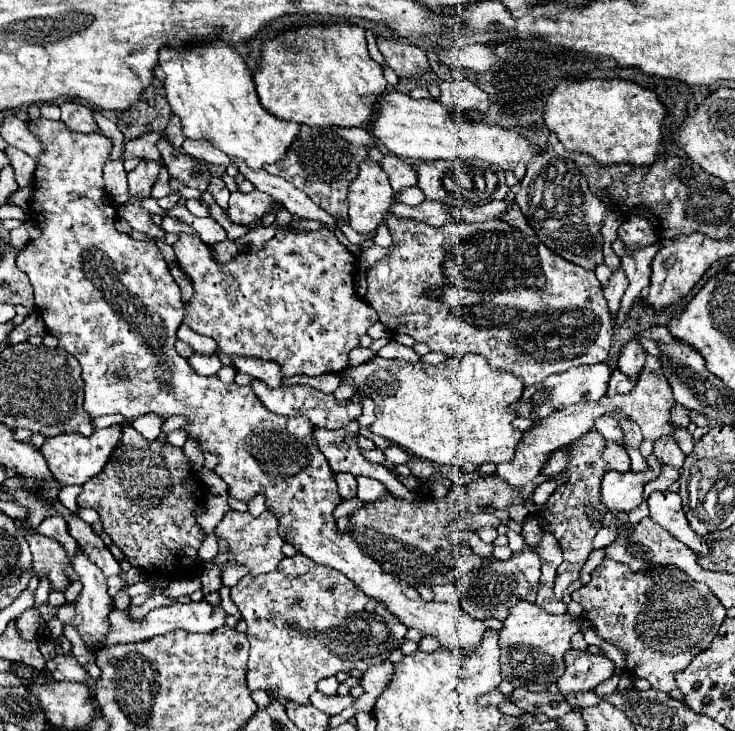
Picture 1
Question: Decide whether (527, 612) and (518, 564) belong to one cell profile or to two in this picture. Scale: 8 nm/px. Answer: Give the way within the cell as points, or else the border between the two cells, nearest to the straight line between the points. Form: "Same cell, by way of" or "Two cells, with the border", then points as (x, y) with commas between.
Two cells, with the border (503, 622), (507, 615), (509, 615), (509, 611), (517, 603), (528, 601), (535, 604)

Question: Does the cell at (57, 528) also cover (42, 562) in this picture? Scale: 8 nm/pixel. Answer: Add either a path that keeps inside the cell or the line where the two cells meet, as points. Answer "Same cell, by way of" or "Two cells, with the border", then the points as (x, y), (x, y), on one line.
Two cells, with the border (33, 531), (60, 541), (63, 547), (65, 547), (70, 560)

